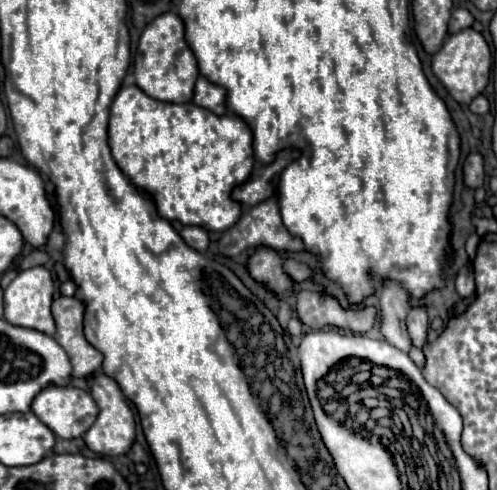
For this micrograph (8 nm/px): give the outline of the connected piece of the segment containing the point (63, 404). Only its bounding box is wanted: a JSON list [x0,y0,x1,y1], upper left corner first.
[31,384,97,438]

